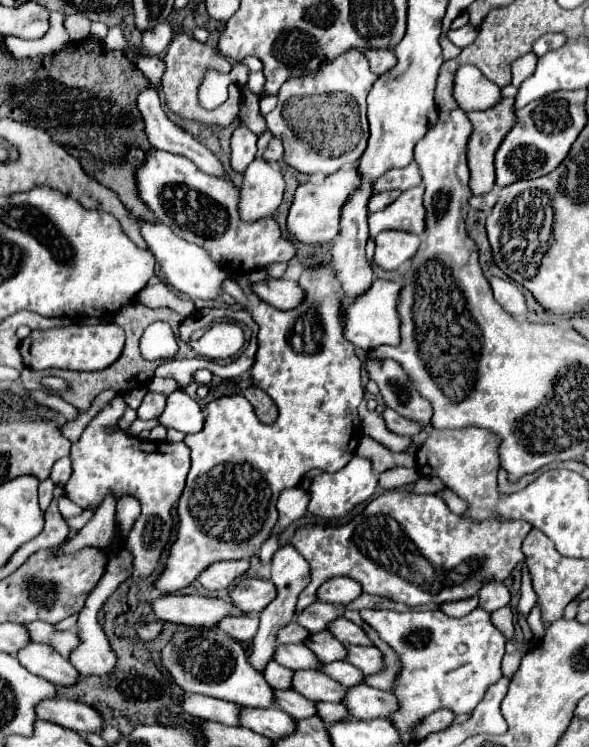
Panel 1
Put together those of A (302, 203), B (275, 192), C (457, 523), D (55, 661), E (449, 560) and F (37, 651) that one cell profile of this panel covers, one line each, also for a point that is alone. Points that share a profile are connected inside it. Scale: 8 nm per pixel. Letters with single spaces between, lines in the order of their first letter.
A
B
C E
D F

